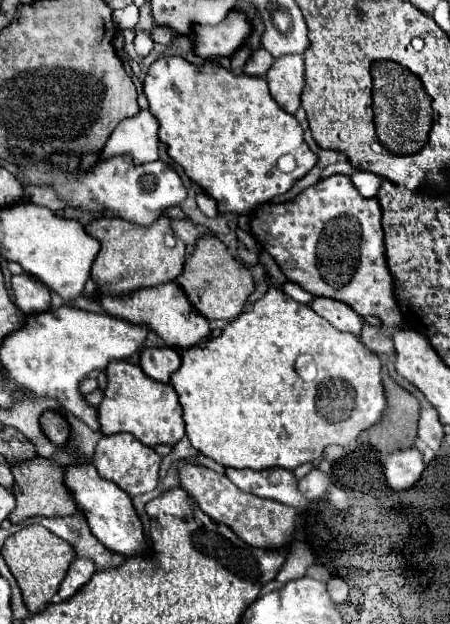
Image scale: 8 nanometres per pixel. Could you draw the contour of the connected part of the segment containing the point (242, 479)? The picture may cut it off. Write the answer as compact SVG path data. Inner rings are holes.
M228 467L224 475L242 491L254 493L258 497L274 499L278 503L306 511L308 499L298 491L298 481L288 469L232 469Z

